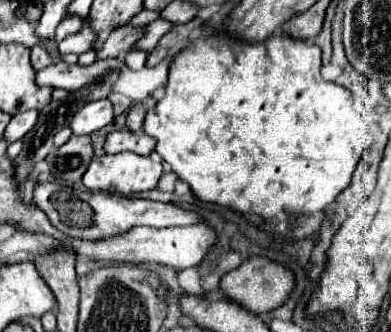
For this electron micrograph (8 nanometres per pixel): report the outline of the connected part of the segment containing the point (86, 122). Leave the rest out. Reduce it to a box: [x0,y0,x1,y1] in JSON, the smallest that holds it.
[70,100,114,136]

